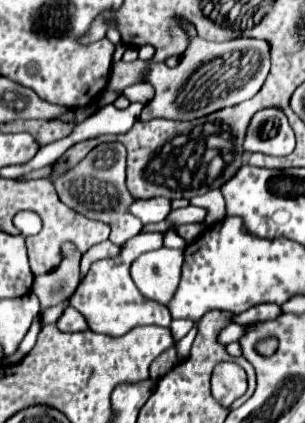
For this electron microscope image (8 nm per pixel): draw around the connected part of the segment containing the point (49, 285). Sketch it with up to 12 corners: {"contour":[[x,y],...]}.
{"contour":[[63,243],[63,265],[37,275],[31,291],[43,311],[71,297],[81,251]]}

